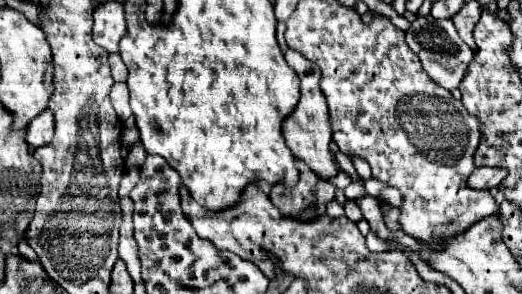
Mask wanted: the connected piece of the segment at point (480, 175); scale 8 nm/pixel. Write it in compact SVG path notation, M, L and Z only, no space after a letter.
M476 168L468 178L468 186L474 190L490 190L498 186L504 178L506 170L502 168Z

